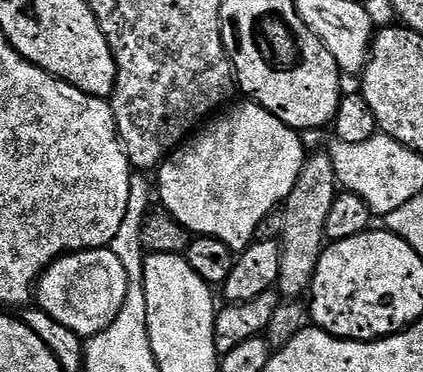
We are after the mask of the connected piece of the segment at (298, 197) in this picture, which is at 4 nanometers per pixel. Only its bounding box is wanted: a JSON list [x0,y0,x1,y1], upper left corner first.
[276,150,337,298]

